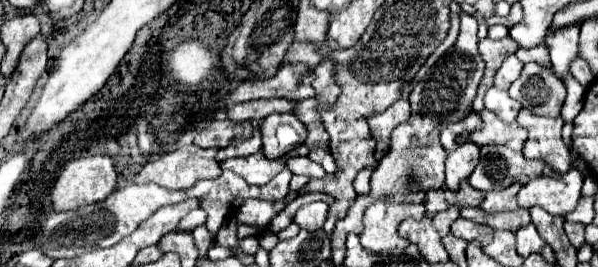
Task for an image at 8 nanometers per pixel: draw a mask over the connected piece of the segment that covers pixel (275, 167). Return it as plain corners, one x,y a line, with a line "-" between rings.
298,145
294,151
290,151
280,159
268,159
262,151
258,151
248,157
234,157
234,159
222,161
222,169
234,171
236,175
244,177
244,181
250,185
264,185
286,167
286,161
290,157
296,157
296,155
308,155
308,149
304,145

